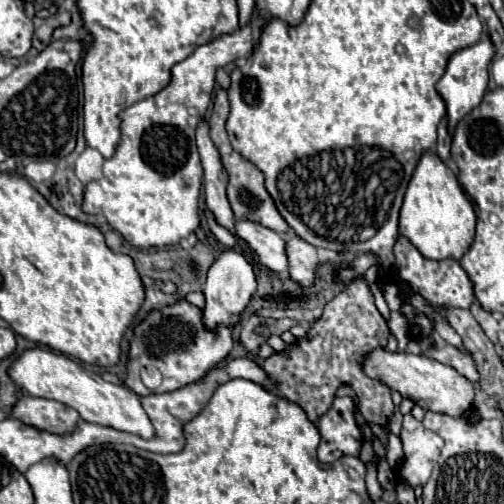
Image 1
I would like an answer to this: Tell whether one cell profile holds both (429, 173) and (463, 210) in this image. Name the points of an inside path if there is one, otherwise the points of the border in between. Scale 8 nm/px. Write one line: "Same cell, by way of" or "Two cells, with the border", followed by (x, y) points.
Same cell, by way of (455, 201)

